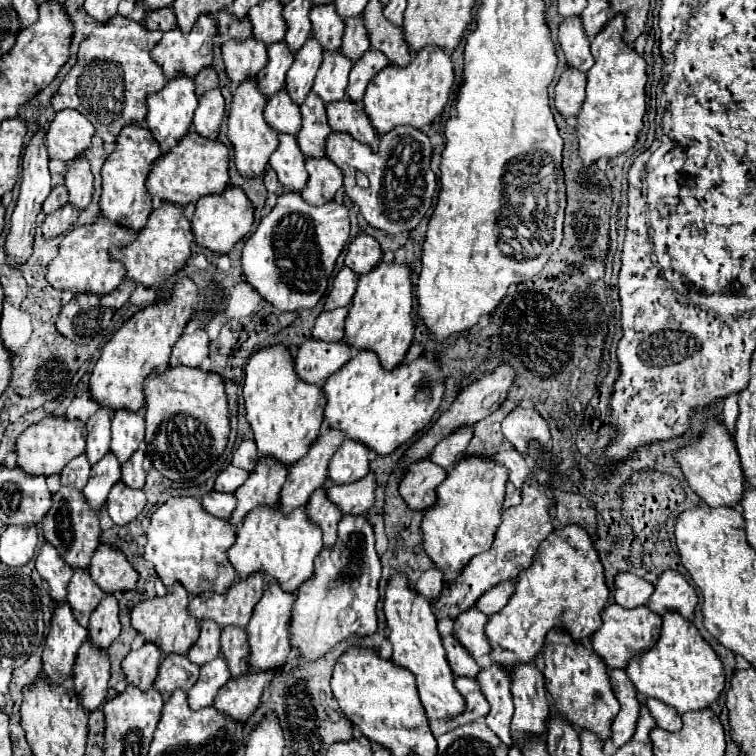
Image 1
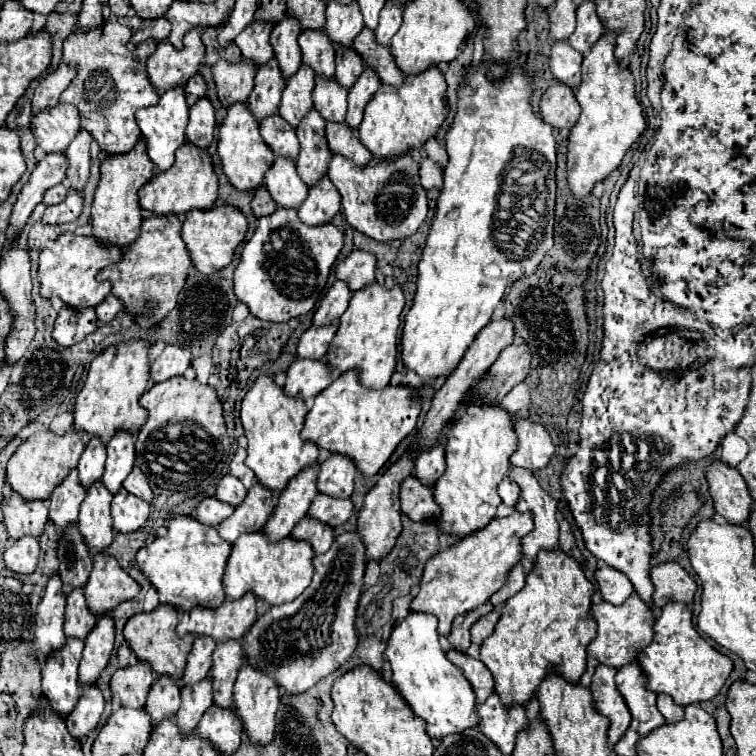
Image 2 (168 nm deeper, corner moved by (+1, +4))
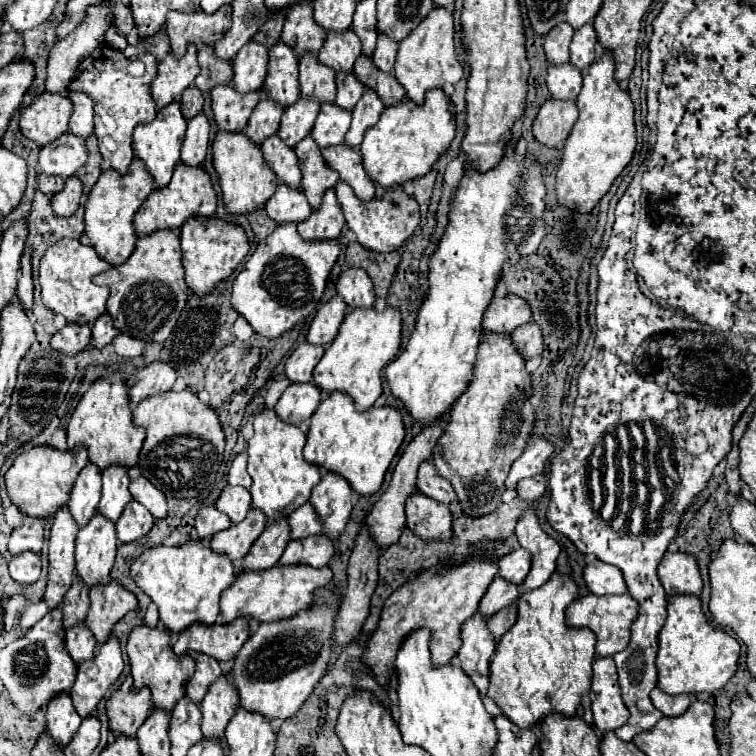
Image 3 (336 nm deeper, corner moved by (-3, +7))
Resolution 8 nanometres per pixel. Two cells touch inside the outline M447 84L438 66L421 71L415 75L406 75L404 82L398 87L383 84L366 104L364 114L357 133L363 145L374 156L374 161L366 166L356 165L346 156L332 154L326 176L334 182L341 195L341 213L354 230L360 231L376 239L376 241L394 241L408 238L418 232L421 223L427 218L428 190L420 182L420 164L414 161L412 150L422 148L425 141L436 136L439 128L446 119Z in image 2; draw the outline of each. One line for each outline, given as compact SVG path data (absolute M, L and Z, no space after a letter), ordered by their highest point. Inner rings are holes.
M438 66L406 75L398 87L383 84L366 104L357 133L374 158L392 158L422 148L425 141L436 136L446 119L447 84Z
M412 152L374 159L366 166L332 154L326 176L340 193L341 213L353 229L376 241L387 242L414 235L427 218L428 190L420 182L420 164L414 161Z

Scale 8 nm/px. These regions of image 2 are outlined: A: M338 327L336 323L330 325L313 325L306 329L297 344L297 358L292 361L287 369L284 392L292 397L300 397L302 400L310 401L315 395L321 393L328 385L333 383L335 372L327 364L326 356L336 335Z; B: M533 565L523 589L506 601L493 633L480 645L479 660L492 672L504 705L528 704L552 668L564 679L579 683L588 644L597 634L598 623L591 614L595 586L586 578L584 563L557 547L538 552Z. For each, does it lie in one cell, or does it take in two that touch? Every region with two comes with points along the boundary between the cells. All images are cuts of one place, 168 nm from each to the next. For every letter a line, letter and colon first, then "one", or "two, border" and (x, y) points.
A: two, border (297, 358), (311, 359), (325, 359)
B: one

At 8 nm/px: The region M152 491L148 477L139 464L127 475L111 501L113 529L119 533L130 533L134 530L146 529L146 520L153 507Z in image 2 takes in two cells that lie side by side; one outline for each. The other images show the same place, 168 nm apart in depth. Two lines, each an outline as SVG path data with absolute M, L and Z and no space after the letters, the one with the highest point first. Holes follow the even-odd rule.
M134 464L134 468L132 468L132 471L130 471L123 482L123 487L132 495L140 497L141 500L149 504L154 503L152 491L155 491L155 489L149 485L148 477L146 477L144 470L139 468L139 464Z
M121 487L113 494L111 501L113 529L119 533L146 529L146 520L152 507L152 504L132 495L125 487Z

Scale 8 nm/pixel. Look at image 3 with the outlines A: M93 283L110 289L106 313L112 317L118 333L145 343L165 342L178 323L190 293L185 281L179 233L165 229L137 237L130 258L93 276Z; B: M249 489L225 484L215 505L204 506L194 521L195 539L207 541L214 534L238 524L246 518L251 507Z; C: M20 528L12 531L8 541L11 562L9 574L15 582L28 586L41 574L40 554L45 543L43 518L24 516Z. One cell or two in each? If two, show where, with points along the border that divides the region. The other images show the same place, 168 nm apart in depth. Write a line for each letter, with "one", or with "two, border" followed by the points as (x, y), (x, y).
A: one
B: two, border (215, 505), (223, 513), (231, 523)
C: two, border (39, 555), (34, 551), (23, 551), (12, 556)

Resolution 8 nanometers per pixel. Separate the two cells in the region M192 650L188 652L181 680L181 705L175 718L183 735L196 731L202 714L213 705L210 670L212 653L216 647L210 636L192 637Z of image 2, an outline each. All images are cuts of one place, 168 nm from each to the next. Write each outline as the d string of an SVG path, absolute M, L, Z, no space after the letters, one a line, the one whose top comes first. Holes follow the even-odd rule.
M210 636L192 637L192 650L188 652L185 671L181 680L183 684L197 684L197 681L209 677L213 665L212 653L216 647Z
M211 676L204 677L197 684L182 684L181 705L175 718L183 735L196 731L202 714L213 705Z

